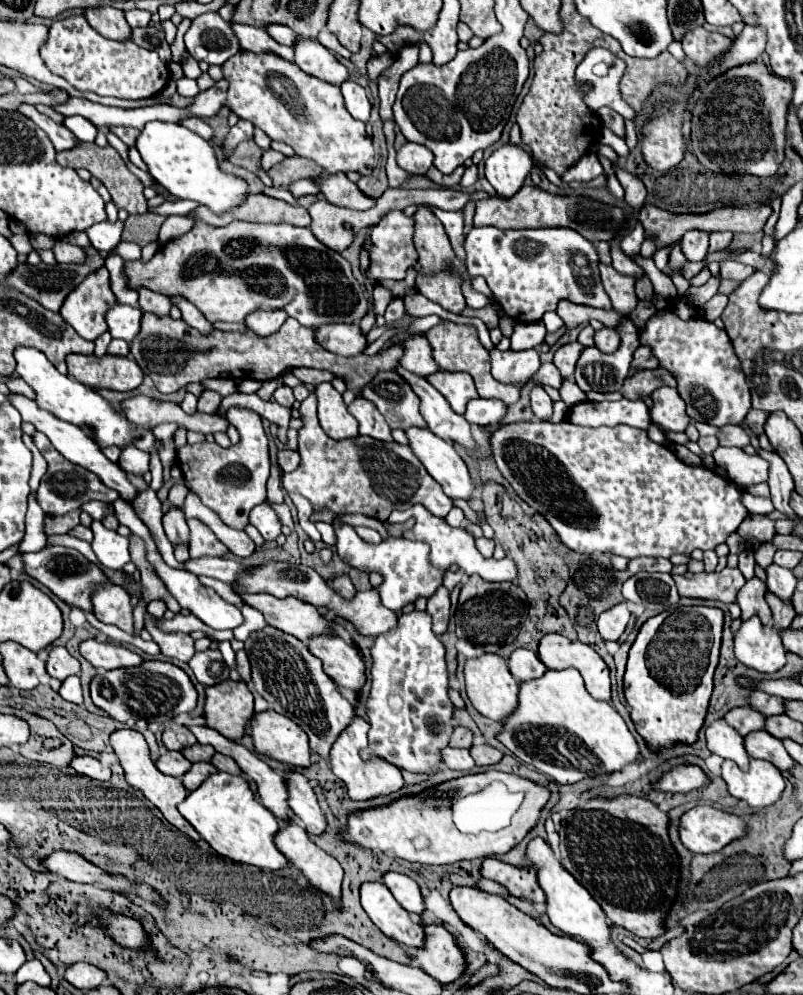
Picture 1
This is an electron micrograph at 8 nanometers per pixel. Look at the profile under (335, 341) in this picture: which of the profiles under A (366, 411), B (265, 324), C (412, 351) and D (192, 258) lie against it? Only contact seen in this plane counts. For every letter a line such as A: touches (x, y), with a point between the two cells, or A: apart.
A: apart
B: apart
C: apart
D: touches (338, 322)

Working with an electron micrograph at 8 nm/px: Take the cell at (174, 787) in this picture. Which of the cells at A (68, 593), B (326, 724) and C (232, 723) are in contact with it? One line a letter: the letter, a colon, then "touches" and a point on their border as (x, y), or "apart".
A: apart
B: apart
C: apart

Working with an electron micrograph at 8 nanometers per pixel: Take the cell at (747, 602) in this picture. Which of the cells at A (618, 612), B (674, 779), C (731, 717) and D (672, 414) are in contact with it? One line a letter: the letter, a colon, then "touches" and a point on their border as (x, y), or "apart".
A: apart
B: apart
C: apart
D: apart

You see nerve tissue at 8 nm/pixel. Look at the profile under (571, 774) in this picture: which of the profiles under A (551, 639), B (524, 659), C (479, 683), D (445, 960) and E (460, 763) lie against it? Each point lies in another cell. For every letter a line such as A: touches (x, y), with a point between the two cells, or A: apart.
A: touches (583, 682)
B: touches (534, 678)
C: touches (517, 704)
D: apart
E: apart

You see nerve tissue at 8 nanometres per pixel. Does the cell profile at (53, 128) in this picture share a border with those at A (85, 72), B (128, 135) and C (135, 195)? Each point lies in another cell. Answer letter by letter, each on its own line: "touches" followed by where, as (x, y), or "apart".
A: apart
B: apart
C: touches (68, 149)

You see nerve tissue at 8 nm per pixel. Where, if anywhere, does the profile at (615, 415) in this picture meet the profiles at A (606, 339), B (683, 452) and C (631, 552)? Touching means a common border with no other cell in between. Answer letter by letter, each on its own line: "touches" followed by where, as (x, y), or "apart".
A: apart
B: apart
C: touches (605, 425)

